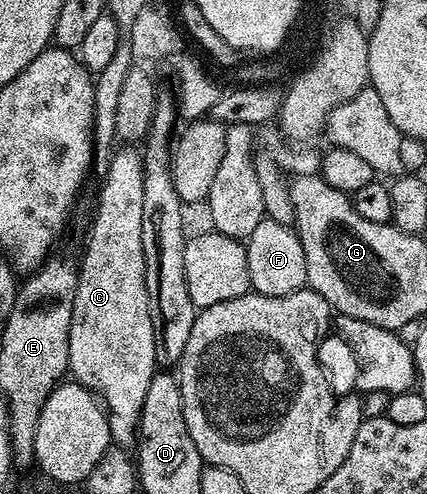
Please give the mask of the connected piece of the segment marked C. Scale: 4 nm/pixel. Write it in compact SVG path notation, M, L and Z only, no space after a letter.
M135 146L116 147L107 161L105 175L107 181L99 192L95 221L87 232L87 249L83 260L78 261L79 281L69 326L67 367L74 383L85 386L101 401L107 413L112 445L127 450L136 443L145 394L149 394L149 382L153 382L157 371L153 318L149 310L149 290L145 286L145 250L141 246L141 202L145 202L142 151Z

